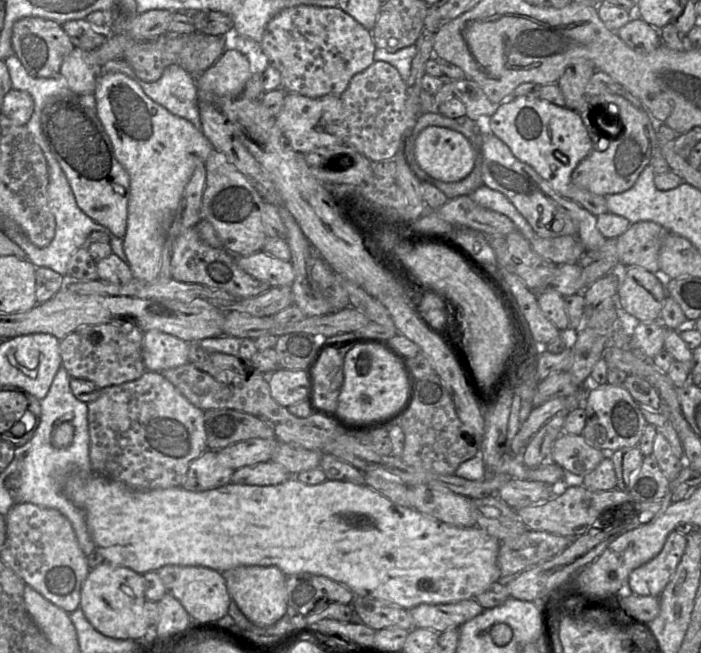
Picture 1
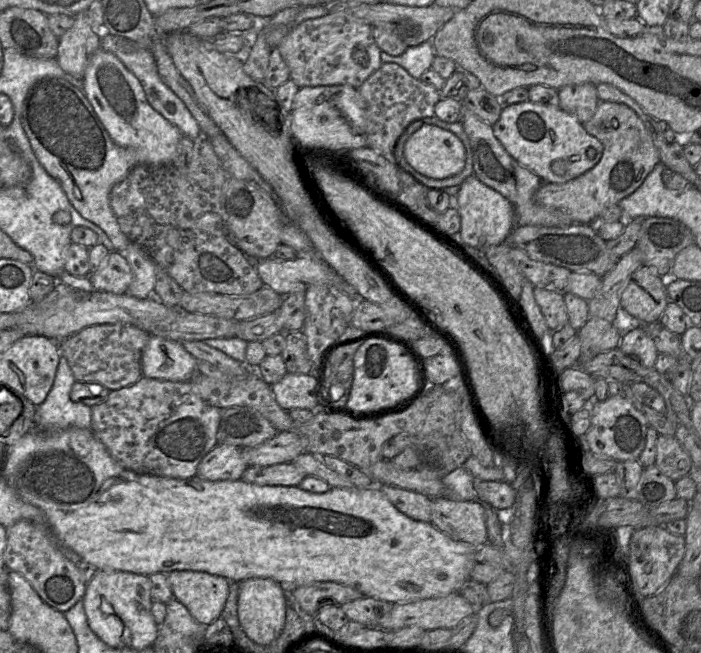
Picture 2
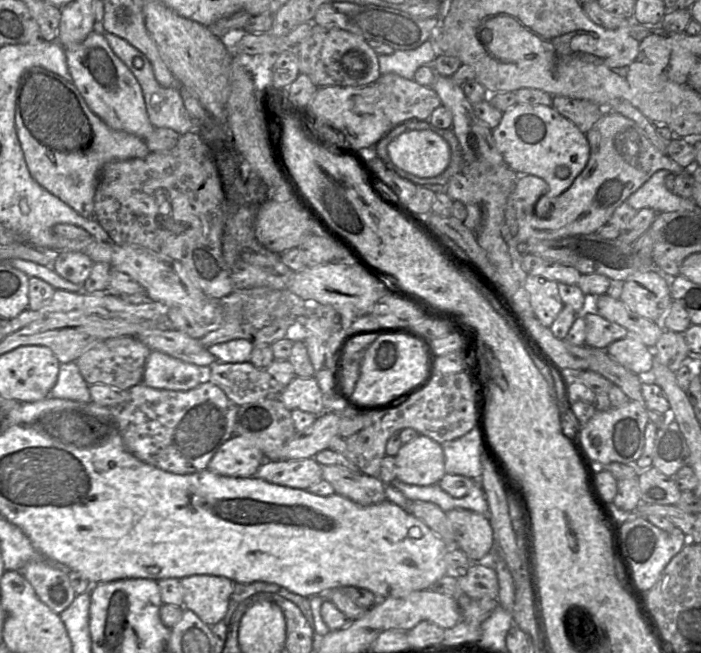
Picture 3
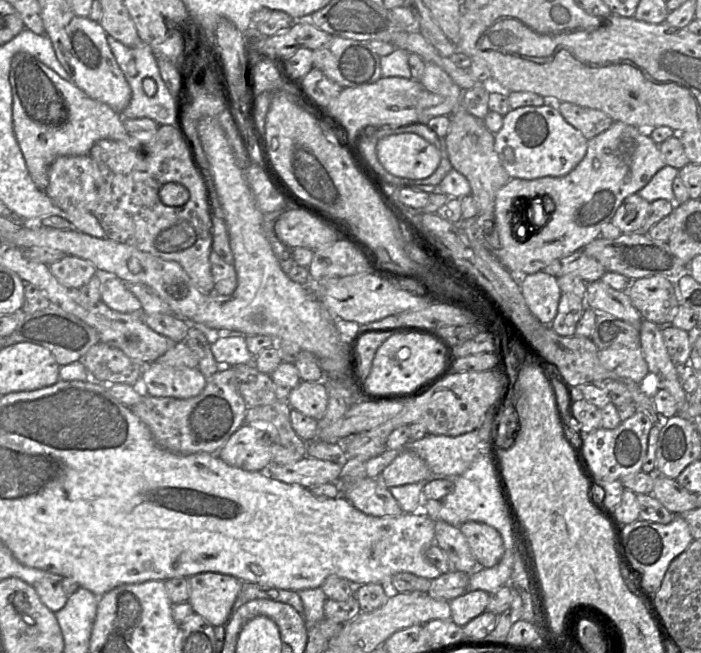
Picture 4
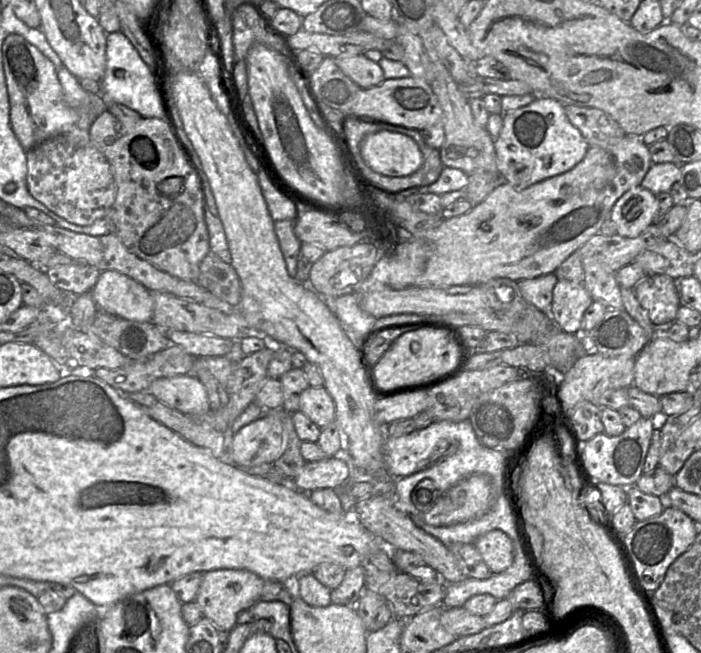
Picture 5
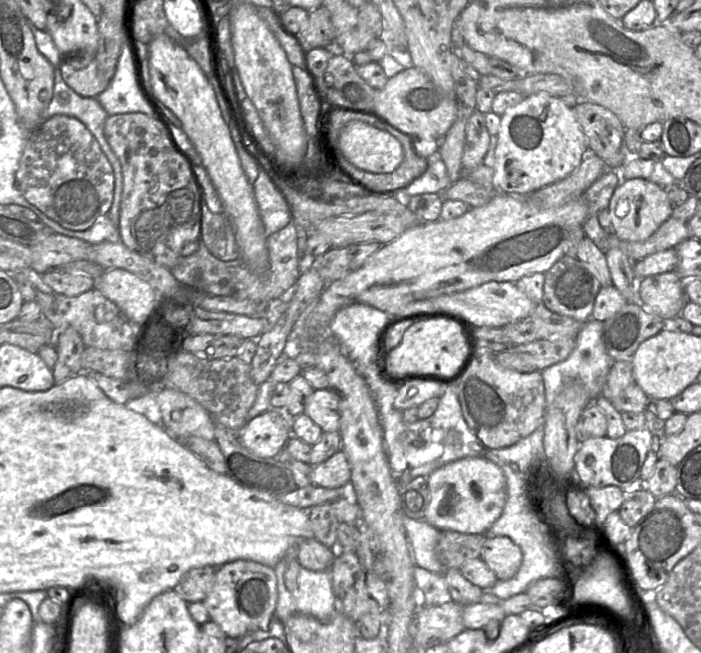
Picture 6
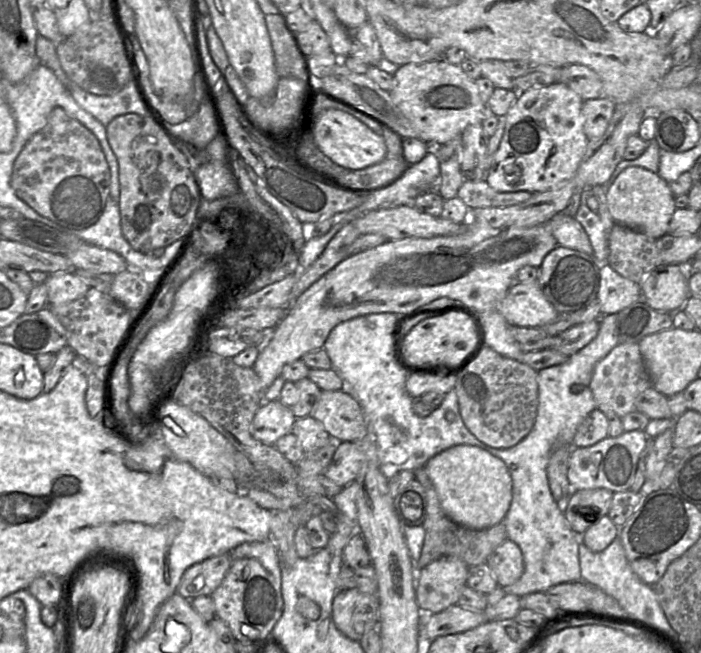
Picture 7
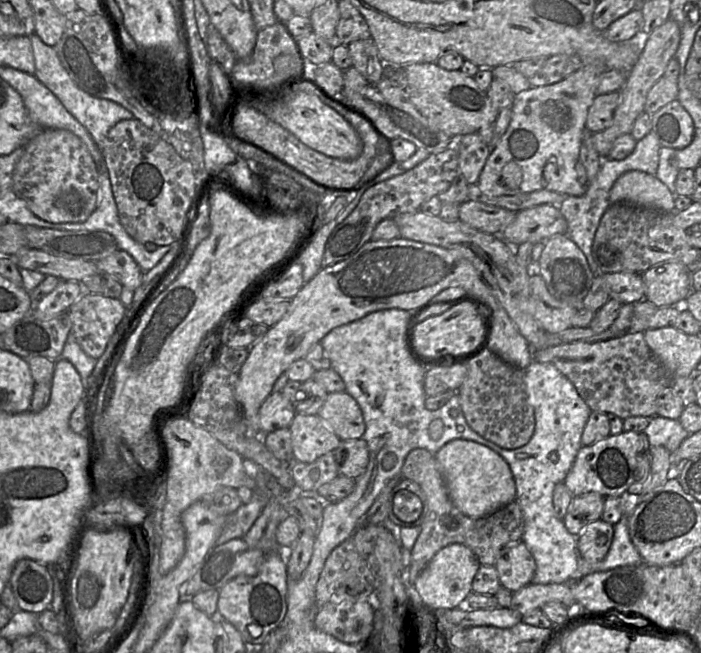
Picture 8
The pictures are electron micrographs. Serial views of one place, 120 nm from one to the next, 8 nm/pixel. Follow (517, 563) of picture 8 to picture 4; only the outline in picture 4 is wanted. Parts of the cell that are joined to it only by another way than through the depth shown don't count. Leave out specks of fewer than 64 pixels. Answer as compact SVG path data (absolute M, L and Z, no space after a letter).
M469 521L459 527L466 538L479 568L497 565L504 554L504 544L500 533L493 527Z

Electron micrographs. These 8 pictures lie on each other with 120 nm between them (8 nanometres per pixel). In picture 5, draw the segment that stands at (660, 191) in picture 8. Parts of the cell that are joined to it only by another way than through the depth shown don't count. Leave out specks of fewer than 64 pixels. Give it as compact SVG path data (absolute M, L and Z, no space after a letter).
M641 185L626 191L614 204L609 218L615 223L618 235L637 237L656 222L656 195Z

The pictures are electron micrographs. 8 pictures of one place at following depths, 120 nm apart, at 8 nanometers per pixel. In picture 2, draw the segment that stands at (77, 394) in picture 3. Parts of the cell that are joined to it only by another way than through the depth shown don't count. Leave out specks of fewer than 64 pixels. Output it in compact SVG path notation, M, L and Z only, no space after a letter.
M61 356L52 389L45 401L37 407L36 427L38 429L60 431L71 427L91 428L92 407L71 399L70 394L75 382L76 379L67 359Z

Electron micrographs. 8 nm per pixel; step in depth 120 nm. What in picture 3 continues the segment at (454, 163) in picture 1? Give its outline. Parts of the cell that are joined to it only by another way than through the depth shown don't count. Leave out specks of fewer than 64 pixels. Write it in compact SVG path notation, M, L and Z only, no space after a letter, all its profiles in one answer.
M431 130L403 132L390 141L387 150L398 169L419 178L440 175L451 160L449 144Z

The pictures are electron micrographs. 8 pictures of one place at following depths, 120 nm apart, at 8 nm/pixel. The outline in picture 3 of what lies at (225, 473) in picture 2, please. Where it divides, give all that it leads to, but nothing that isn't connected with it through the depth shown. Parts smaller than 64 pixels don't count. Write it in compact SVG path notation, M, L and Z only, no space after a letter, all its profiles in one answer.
M241 435L226 440L209 461L209 470L230 477L252 477L266 460L254 441Z

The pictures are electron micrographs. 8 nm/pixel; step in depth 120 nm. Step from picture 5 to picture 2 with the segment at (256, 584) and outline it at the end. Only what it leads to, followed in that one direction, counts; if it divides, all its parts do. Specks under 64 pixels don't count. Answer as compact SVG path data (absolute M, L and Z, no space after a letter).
M176 570L165 574L167 574L173 597L187 608L198 623L208 626L221 617L229 593L228 579L201 571Z

